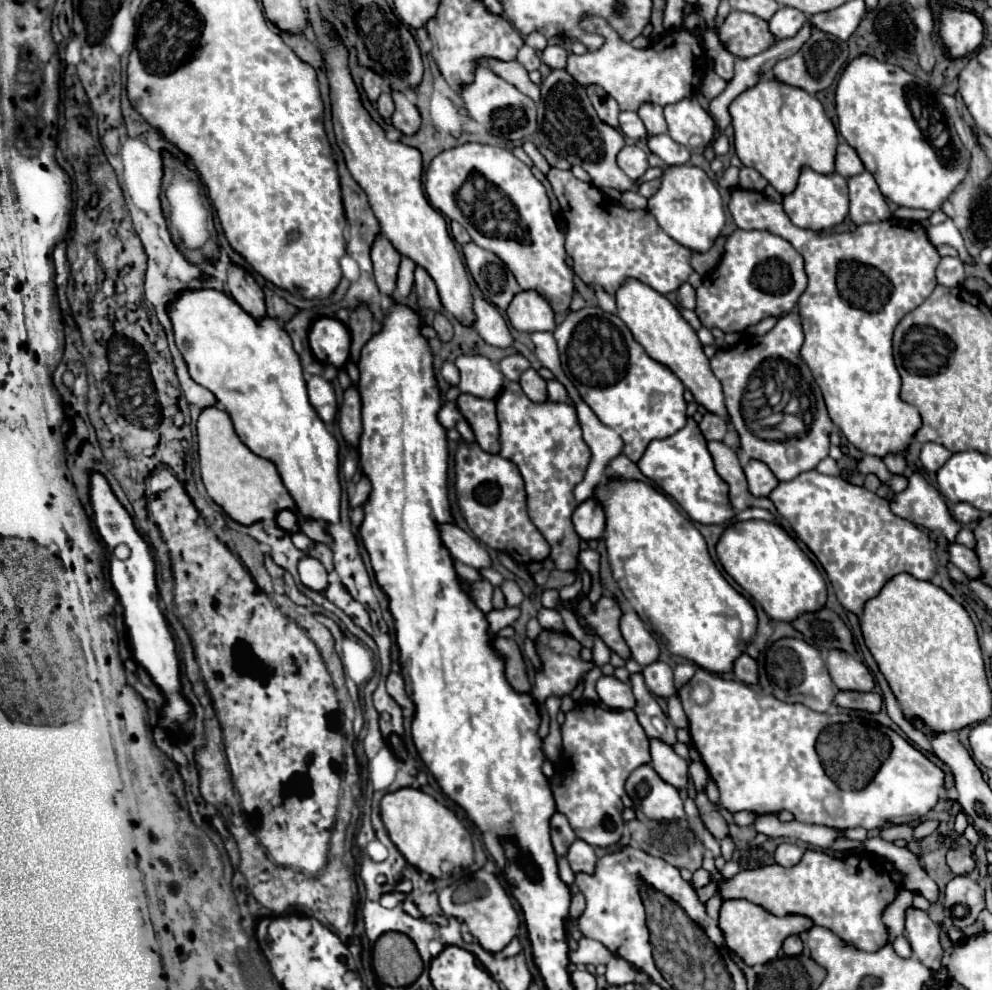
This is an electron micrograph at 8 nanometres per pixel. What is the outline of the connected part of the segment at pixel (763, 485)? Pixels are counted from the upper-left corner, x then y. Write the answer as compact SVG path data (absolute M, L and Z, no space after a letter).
M750 459L744 467L744 473L748 479L748 491L754 497L768 497L770 491L774 491L774 487L778 487L778 479L762 461Z

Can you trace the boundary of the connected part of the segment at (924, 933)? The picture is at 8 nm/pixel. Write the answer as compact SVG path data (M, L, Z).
M906 909L906 935L916 959L920 959L928 969L938 971L944 953L938 941L938 927L922 909Z

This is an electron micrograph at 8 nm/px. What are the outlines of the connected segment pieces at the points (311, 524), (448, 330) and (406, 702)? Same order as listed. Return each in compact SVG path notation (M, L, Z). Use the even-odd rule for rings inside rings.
M300 517L300 521L304 523L304 527L300 527L302 533L306 533L310 539L314 541L322 541L322 543L330 543L330 535L324 533L326 523L324 521L316 521L316 519L308 519L308 517Z
M436 313L436 319L434 319L432 327L434 327L434 331L436 331L438 339L440 339L440 341L444 341L444 343L448 343L448 341L452 339L452 335L454 335L454 333L452 333L452 325L450 325L450 321L448 321L448 317L446 317L446 315Z
M390 673L390 675L388 675L388 681L386 681L386 689L388 689L388 695L390 695L404 711L414 713L414 703L412 703L412 699L410 699L410 697L406 695L406 691L404 691L404 679L402 679L402 675Z

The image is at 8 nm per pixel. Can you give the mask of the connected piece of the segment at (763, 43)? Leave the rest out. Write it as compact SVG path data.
M730 11L720 25L720 39L736 57L758 55L774 43L764 19L738 11Z

